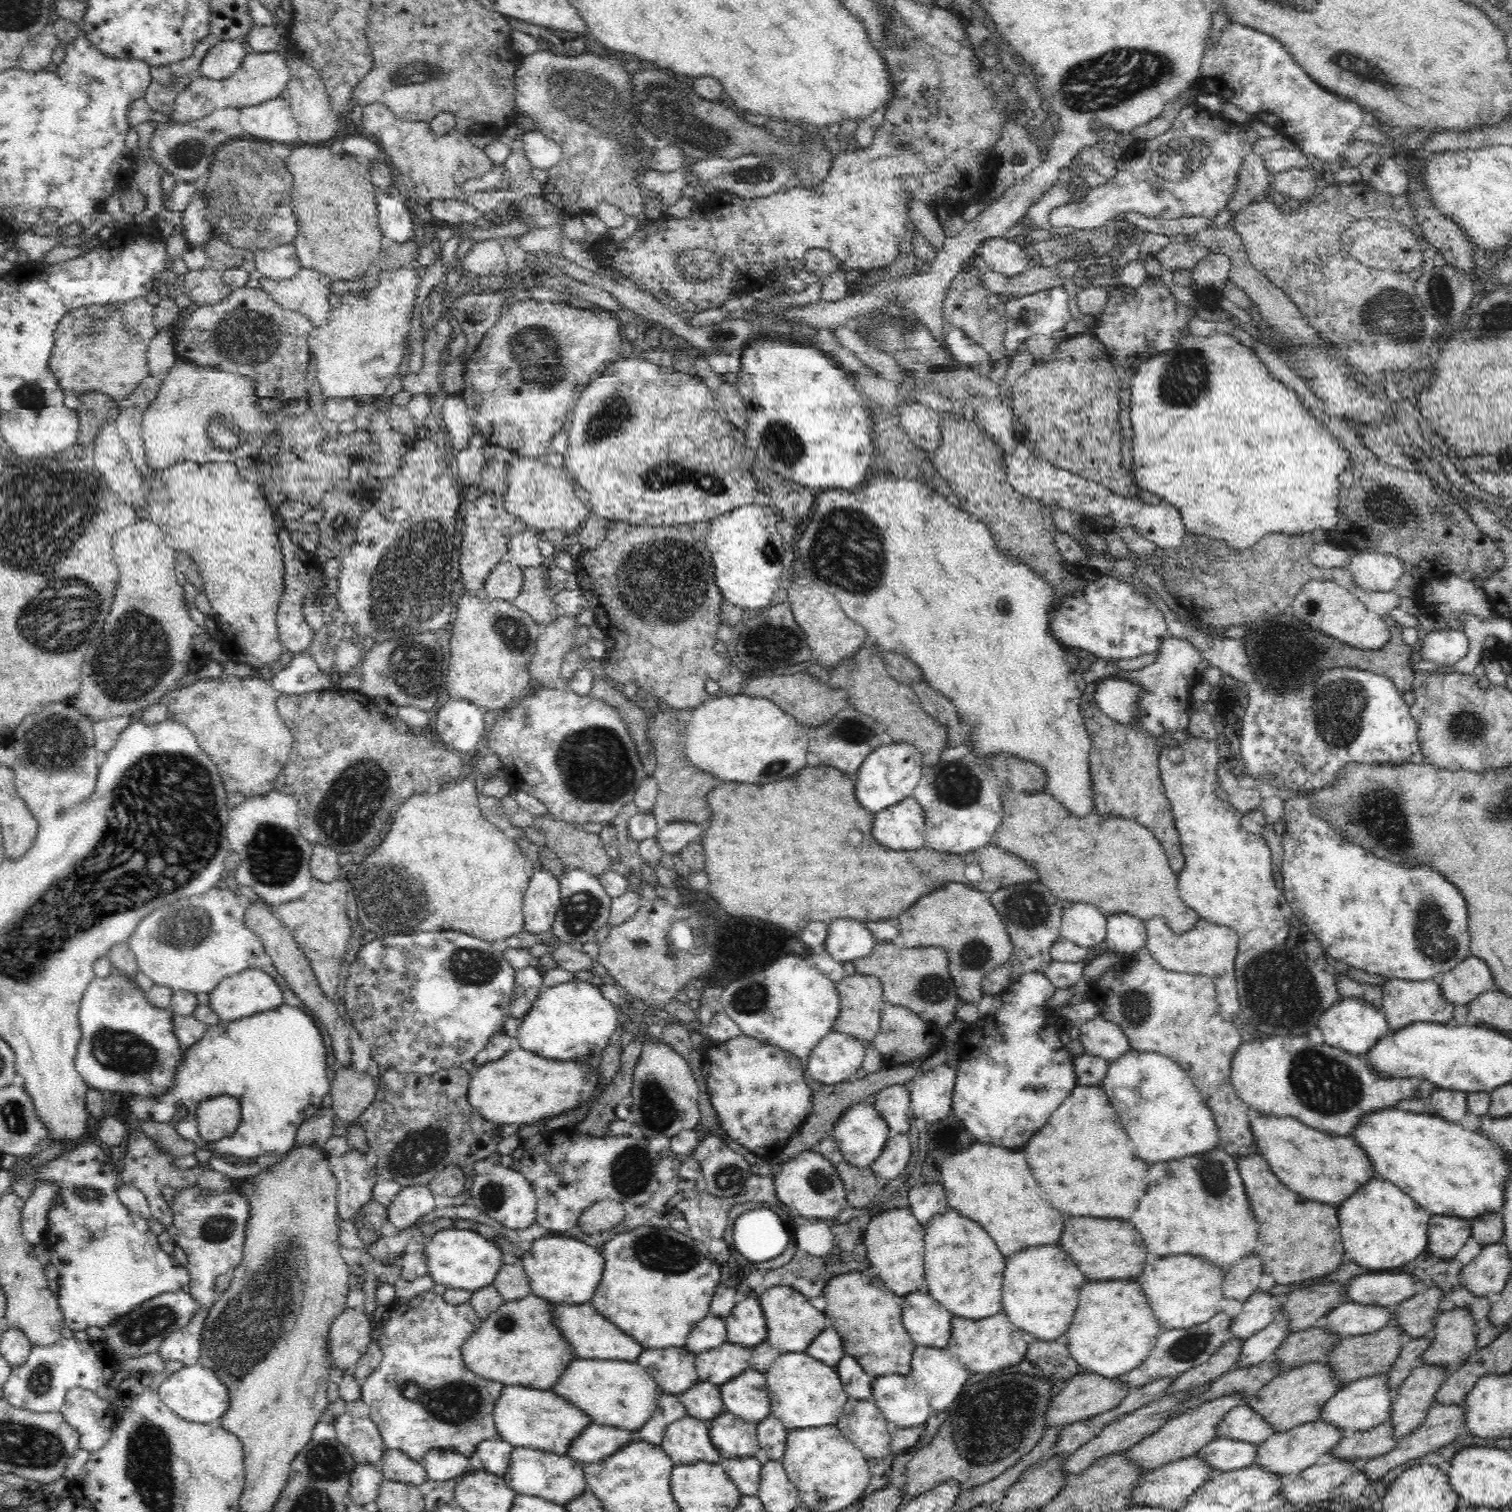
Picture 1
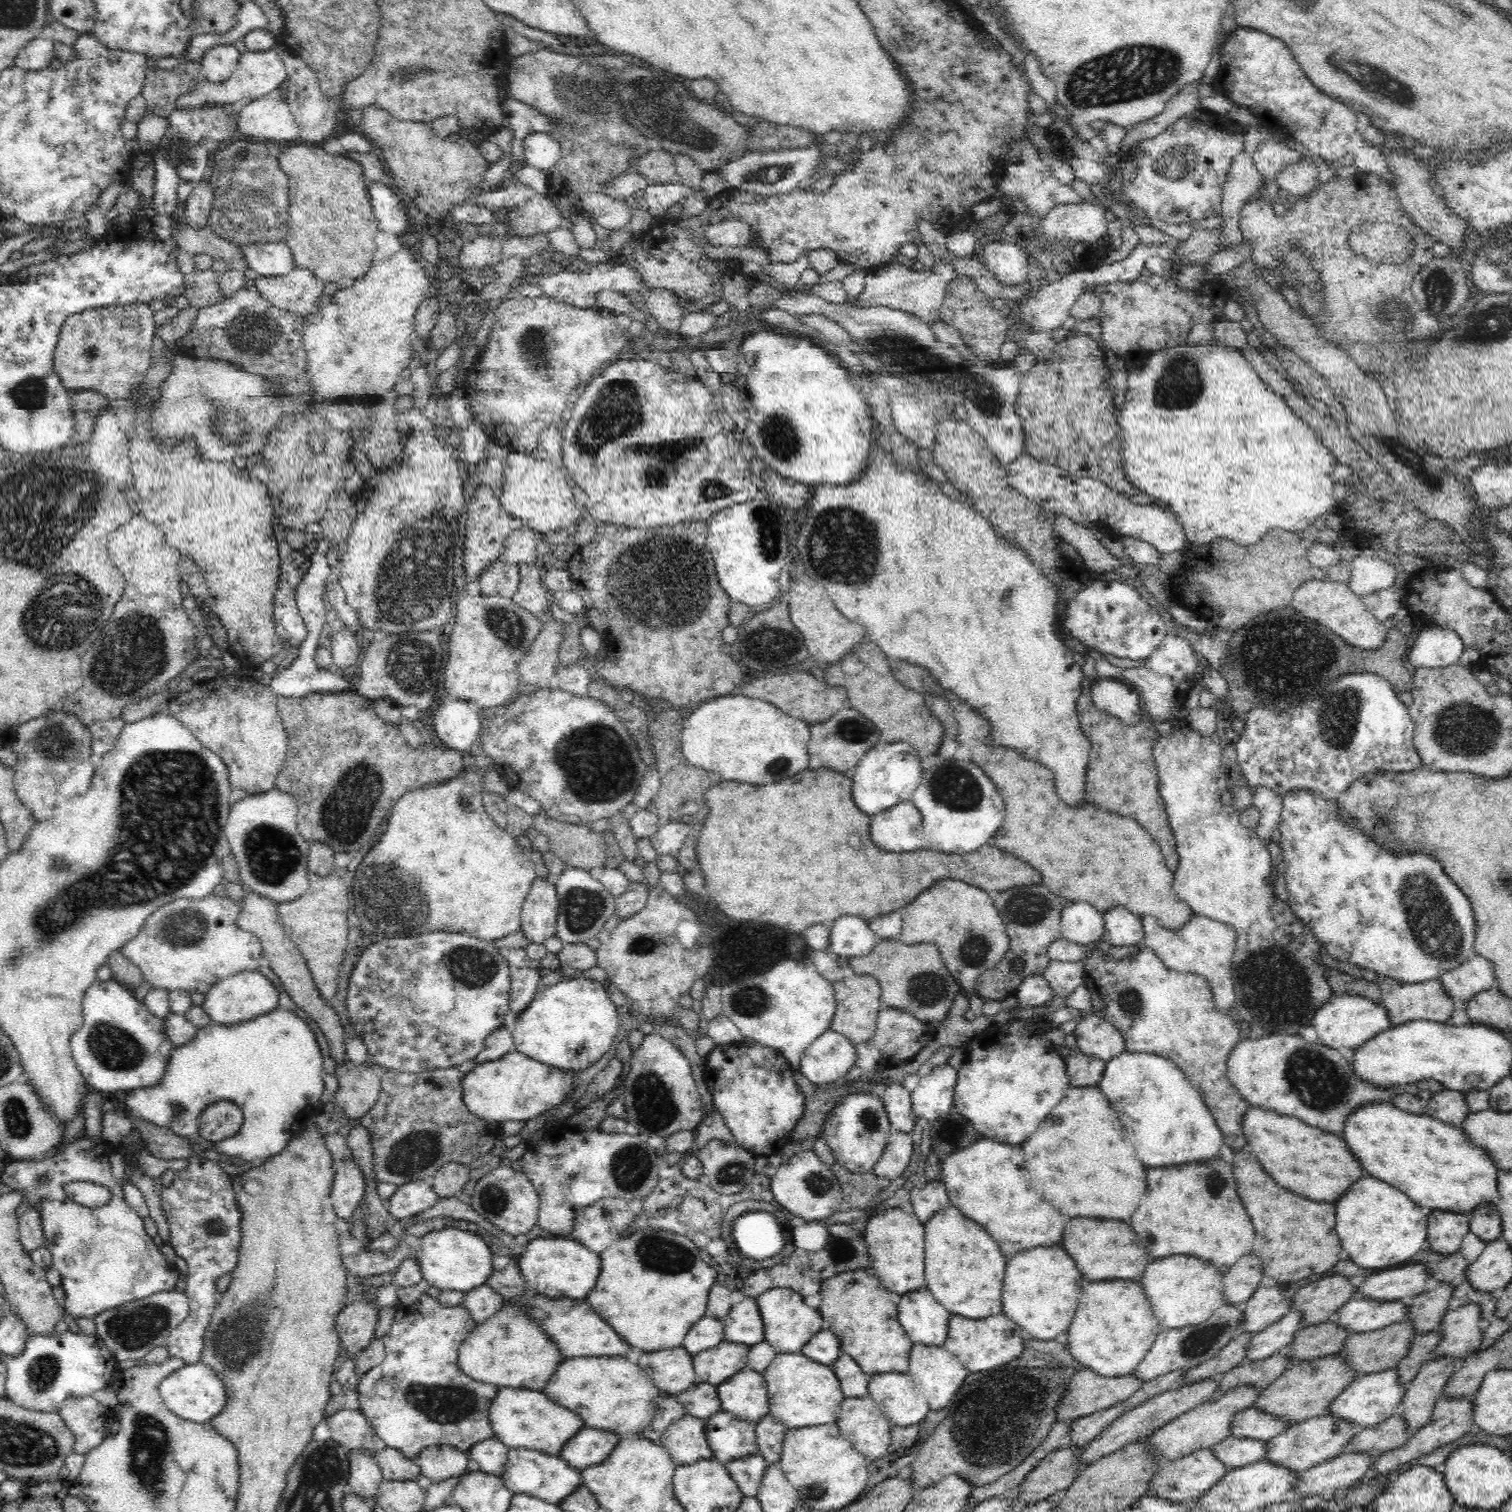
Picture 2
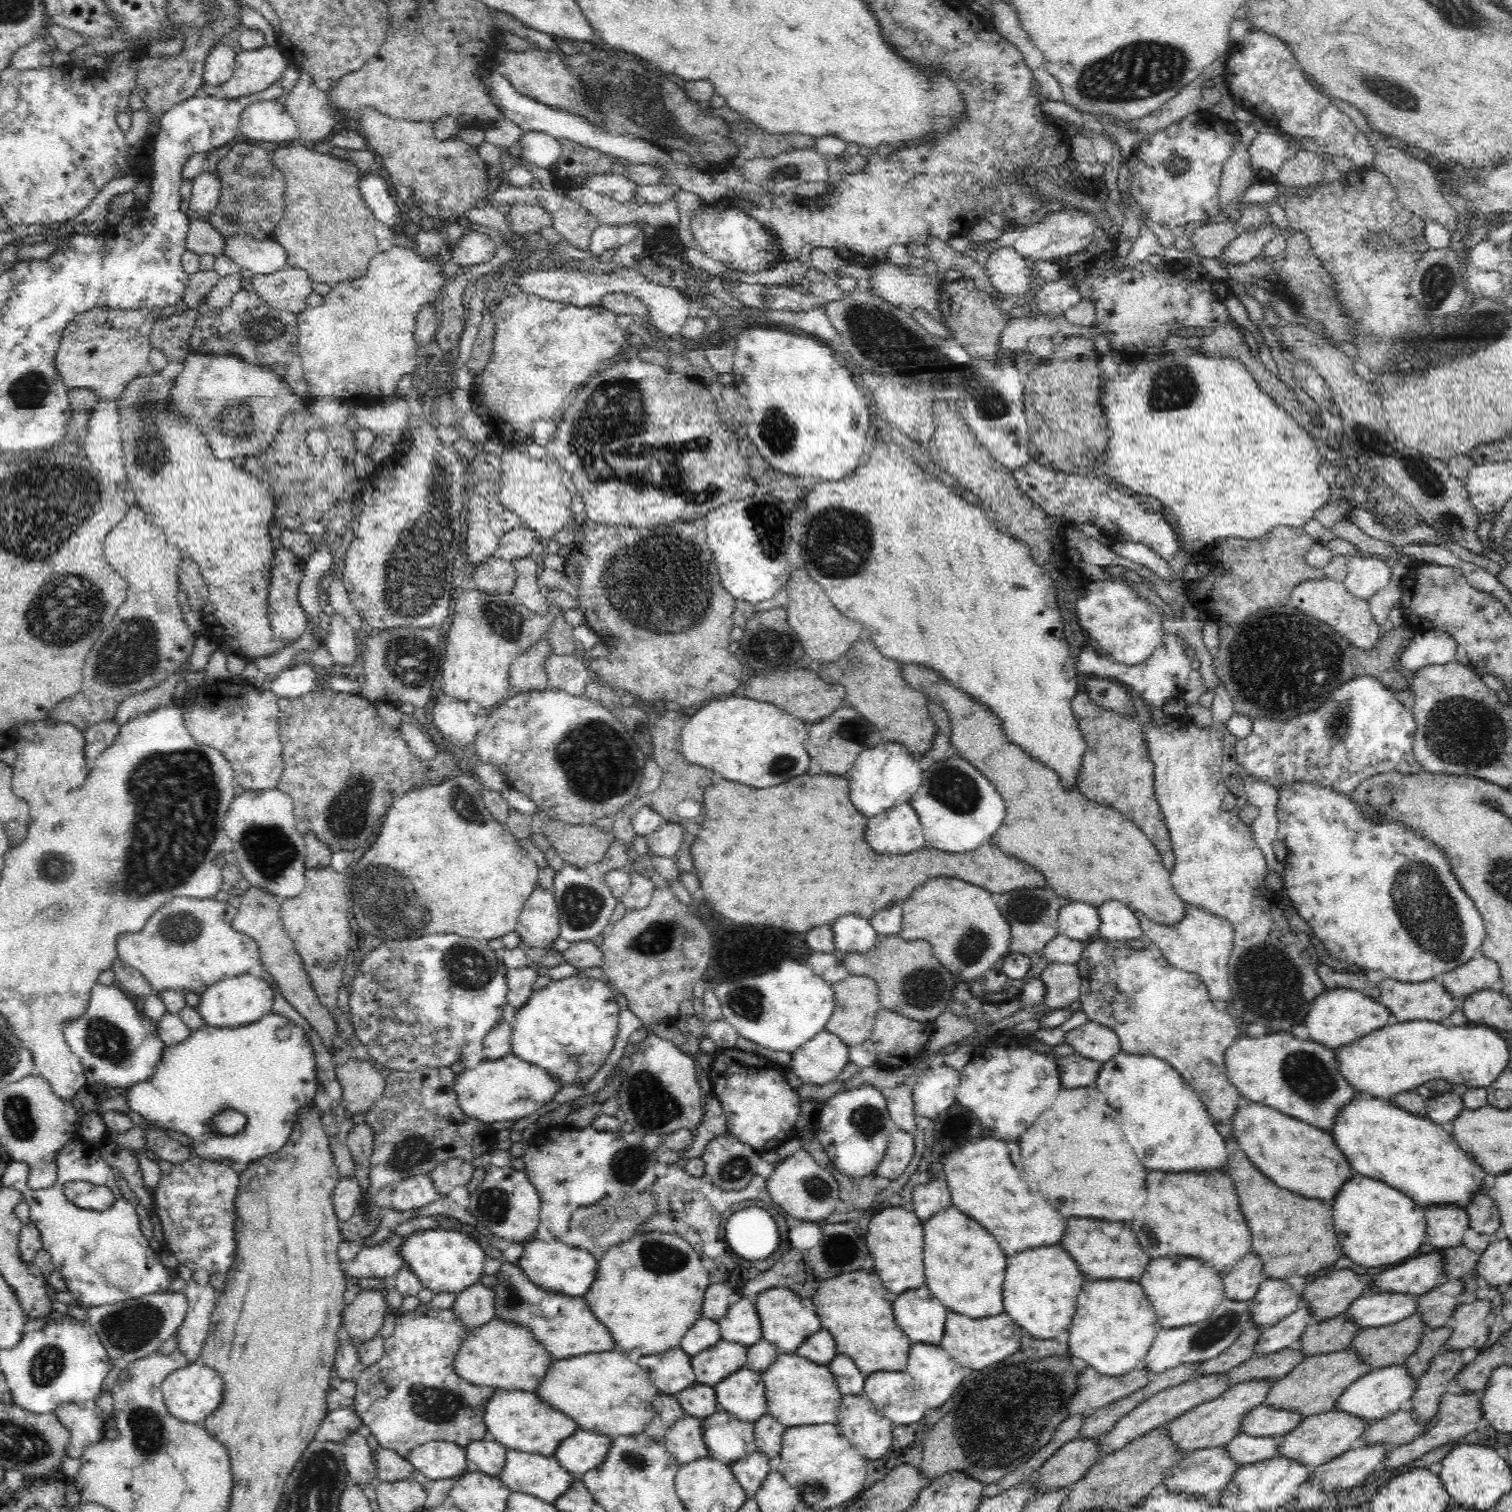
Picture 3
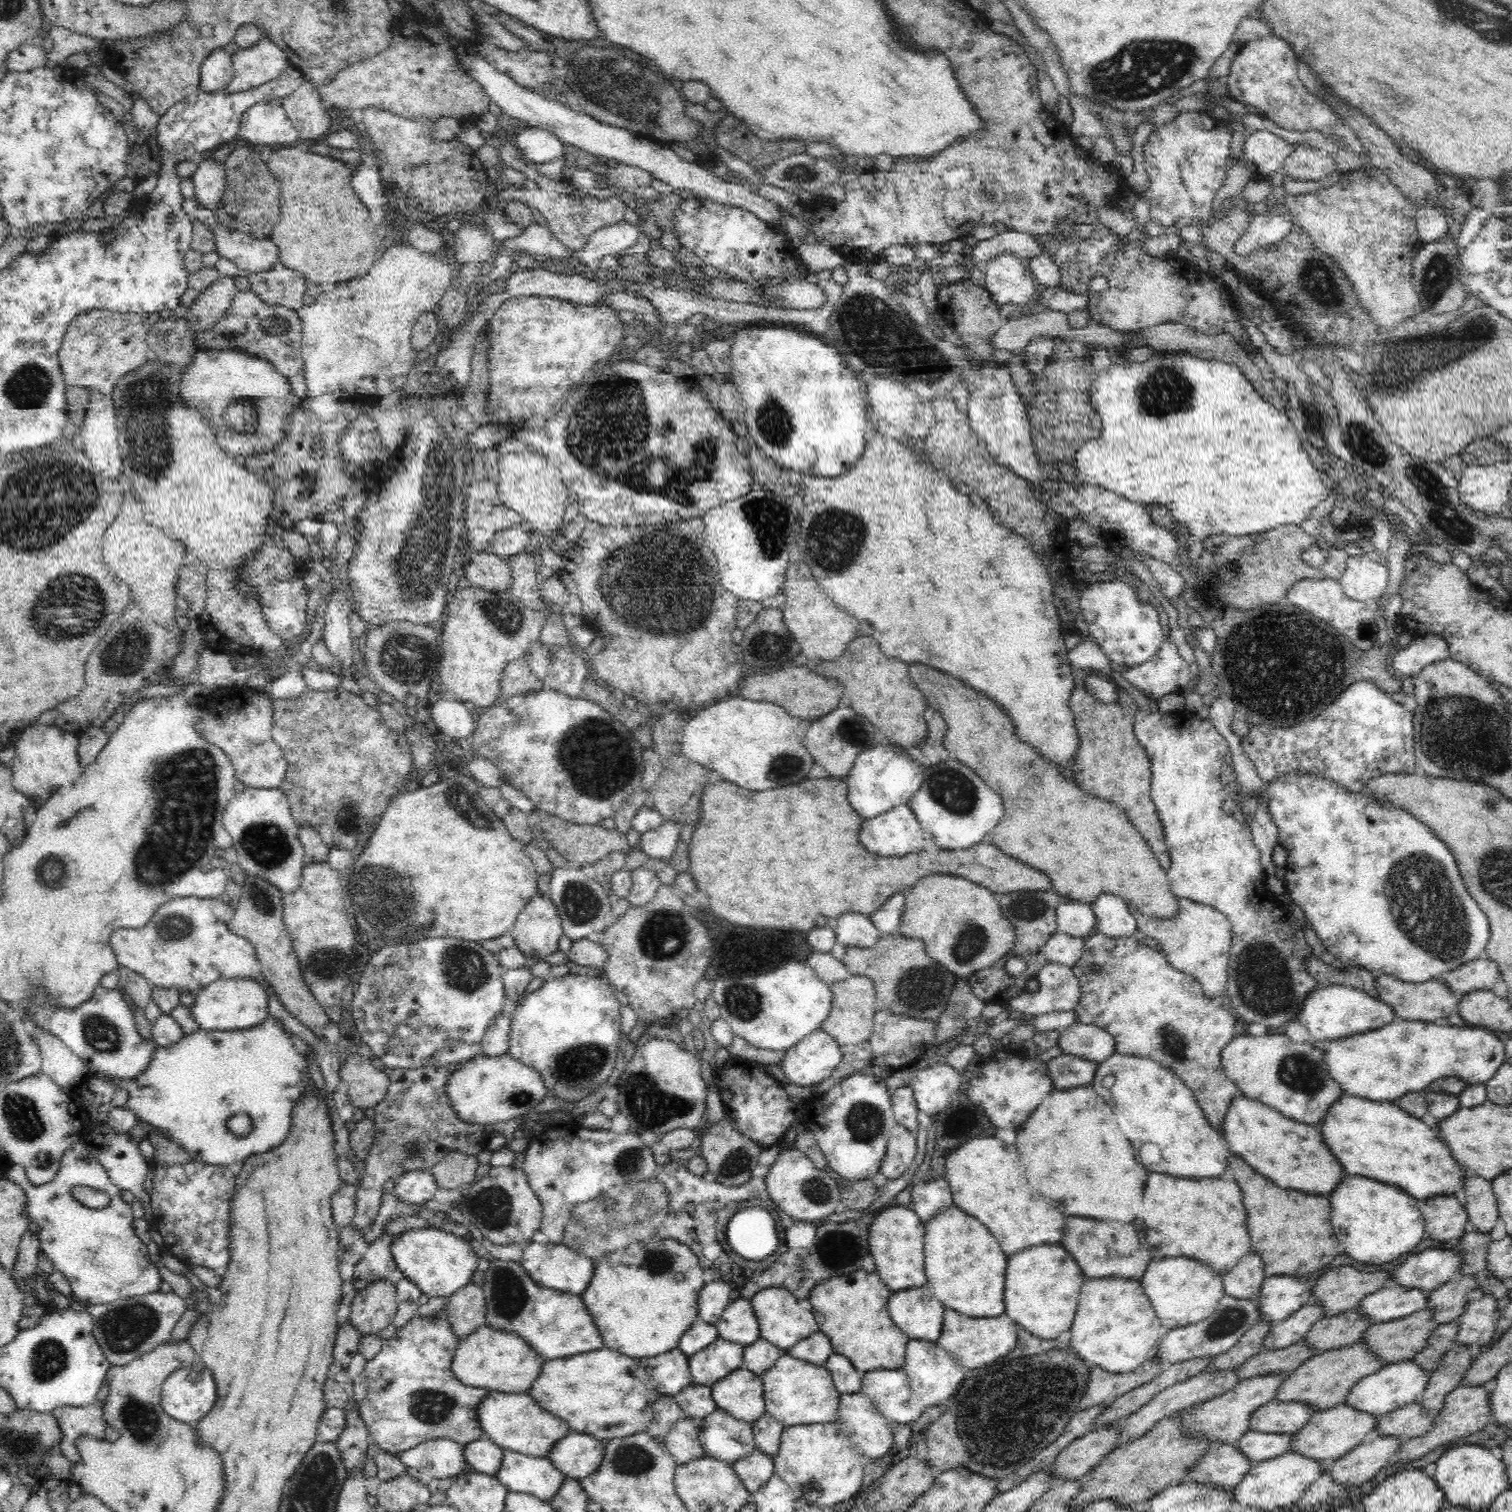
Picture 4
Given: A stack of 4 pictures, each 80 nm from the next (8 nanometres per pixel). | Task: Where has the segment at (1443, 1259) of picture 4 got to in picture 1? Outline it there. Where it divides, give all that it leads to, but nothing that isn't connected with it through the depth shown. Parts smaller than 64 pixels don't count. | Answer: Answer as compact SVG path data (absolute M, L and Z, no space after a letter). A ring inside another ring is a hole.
M1390 1271L1356 1276L1353 1283L1345 1286L1348 1301L1360 1304L1380 1305L1396 1312L1396 1308L1412 1297L1418 1279L1404 1271Z

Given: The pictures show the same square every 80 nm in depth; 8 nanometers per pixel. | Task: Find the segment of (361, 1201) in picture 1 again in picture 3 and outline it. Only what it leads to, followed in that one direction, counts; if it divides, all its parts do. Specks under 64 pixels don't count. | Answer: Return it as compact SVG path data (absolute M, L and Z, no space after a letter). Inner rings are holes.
M355 1176L340 1178L332 1193L333 1207L337 1220L346 1226L356 1216L356 1210L361 1206L361 1186Z

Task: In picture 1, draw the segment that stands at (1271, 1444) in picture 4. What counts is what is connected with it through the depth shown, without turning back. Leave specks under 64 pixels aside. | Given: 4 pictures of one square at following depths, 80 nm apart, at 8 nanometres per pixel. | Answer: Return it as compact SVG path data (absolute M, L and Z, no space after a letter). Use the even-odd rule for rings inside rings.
M1220 1437L1200 1448L1198 1457L1204 1459L1208 1467L1223 1473L1250 1466L1256 1460L1256 1452L1258 1445L1250 1441Z

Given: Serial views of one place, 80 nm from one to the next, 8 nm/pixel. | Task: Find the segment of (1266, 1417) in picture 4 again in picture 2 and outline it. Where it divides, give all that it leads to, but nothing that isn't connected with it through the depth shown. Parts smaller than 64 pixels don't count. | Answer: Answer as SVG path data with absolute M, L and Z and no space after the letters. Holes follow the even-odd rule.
M1254 1406L1246 1408L1234 1416L1230 1435L1268 1442L1290 1426L1291 1424L1287 1420L1267 1414Z

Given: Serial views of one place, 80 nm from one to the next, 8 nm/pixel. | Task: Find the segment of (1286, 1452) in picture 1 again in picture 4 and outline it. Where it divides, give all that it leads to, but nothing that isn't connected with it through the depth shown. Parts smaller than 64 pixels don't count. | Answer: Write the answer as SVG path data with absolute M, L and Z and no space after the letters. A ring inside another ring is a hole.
M1346 1403L1318 1411L1300 1431L1292 1434L1290 1451L1320 1461L1322 1466L1328 1467L1336 1459L1371 1438L1375 1434L1378 1419L1369 1412L1356 1410Z

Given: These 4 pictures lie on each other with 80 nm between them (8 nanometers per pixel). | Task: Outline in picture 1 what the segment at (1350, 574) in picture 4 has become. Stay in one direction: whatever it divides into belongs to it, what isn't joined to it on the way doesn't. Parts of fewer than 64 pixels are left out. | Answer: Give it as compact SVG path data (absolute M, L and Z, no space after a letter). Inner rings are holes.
M1368 551L1352 554L1348 567L1361 591L1388 592L1397 586L1405 572L1402 563L1392 554Z

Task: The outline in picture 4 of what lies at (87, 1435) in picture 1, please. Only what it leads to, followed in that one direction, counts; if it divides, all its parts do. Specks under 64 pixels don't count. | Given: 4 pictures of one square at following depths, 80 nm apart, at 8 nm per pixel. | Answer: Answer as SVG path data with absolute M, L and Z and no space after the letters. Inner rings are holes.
M100 1402L86 1404L86 1406L57 1406L53 1416L62 1430L59 1447L61 1453L74 1464L78 1462L80 1454L74 1446L76 1438L90 1435L104 1439L107 1425L103 1420L103 1407Z

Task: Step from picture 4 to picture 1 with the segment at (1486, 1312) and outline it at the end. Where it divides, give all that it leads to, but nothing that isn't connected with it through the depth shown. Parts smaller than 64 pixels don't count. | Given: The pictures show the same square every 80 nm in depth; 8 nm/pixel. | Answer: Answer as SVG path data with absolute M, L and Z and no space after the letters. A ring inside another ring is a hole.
M1456 1307L1440 1312L1434 1318L1434 1327L1429 1335L1432 1336L1432 1342L1430 1342L1428 1351L1422 1358L1423 1365L1444 1366L1447 1368L1448 1373L1454 1373L1460 1369L1478 1347L1475 1326L1474 1315L1472 1315L1470 1309Z

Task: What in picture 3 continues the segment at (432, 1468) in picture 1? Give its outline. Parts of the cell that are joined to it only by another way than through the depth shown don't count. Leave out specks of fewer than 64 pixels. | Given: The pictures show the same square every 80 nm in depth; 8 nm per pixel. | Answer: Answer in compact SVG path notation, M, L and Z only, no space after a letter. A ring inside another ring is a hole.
M428 1441L412 1448L405 1459L422 1472L430 1482L457 1477L467 1472L466 1449L452 1441Z

